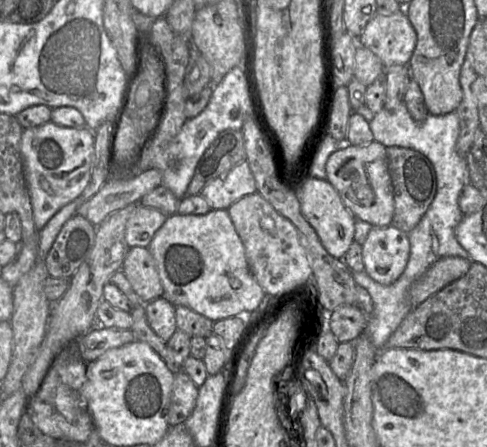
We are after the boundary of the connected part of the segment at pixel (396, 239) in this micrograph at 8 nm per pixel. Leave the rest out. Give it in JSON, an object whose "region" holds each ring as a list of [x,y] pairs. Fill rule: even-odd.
{"region":[[[392,224],[373,226],[362,246],[366,273],[382,285],[390,285],[404,272],[410,254],[408,233]]]}

